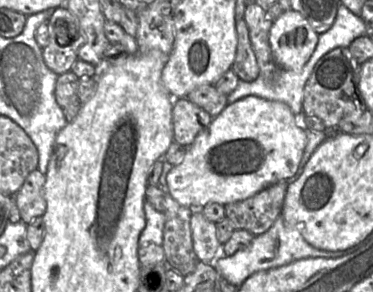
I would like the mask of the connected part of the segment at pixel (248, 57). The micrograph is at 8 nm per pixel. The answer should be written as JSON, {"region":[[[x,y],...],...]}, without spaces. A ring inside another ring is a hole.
{"region":[[[243,19],[236,20],[237,47],[231,69],[246,82],[254,81],[260,74],[255,52],[252,48],[247,24]]]}

